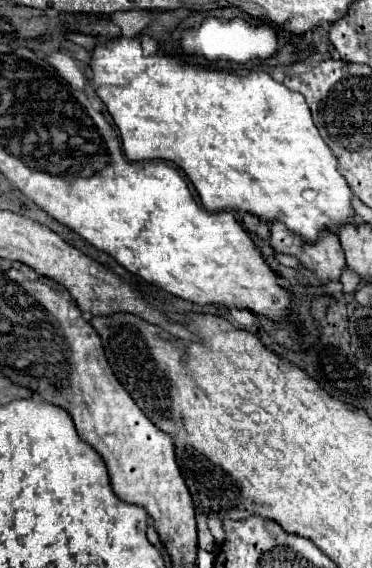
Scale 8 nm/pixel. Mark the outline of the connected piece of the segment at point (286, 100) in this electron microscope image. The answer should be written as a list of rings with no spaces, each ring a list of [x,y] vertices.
[[[98,38],[92,52],[92,72],[92,86],[120,130],[126,158],[134,162],[154,160],[156,156],[172,160],[192,180],[206,210],[238,208],[268,224],[282,222],[310,244],[324,230],[336,230],[354,222],[354,190],[340,172],[338,158],[320,138],[304,96],[288,90],[270,74],[250,72],[236,76],[228,71],[186,64],[184,58],[164,56],[162,52],[144,56],[138,38]]]

